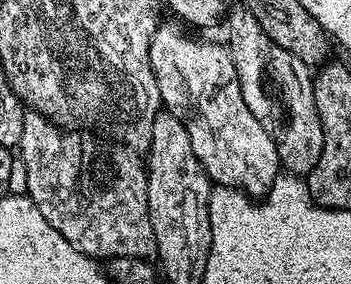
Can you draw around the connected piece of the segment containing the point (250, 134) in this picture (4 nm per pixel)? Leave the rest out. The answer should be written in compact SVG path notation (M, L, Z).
M161 23L152 36L148 57L152 73L156 75L161 105L171 112L174 118L178 118L182 126L186 126L186 134L190 134L190 146L194 146L194 154L198 162L202 162L213 185L236 188L253 198L267 196L276 177L282 172L278 150L262 122L258 122L258 118L250 114L242 98L238 70L227 47L223 43L211 44L208 40L195 40L192 36L183 36L174 25Z

